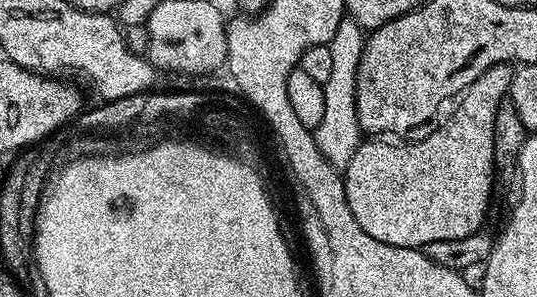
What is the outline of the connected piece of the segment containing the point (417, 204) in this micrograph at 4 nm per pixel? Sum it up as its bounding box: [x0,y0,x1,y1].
[342,63,514,249]

